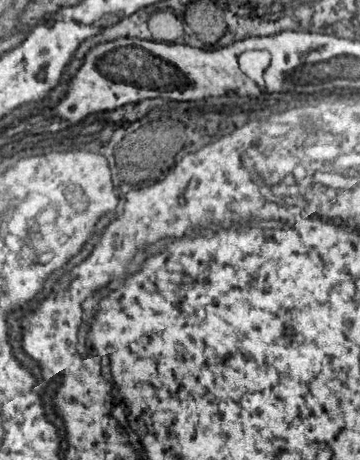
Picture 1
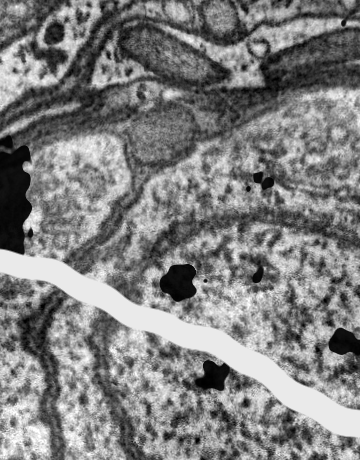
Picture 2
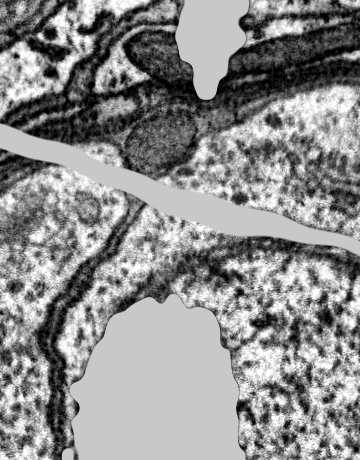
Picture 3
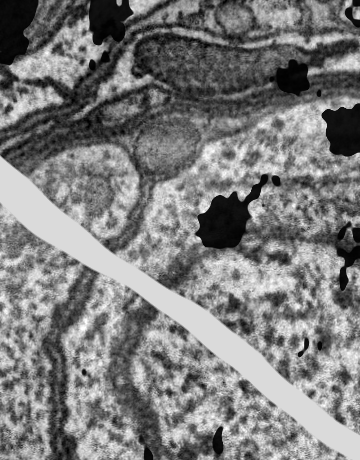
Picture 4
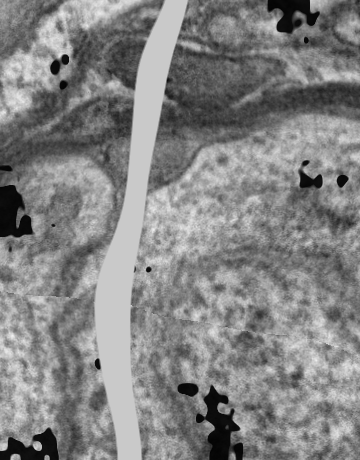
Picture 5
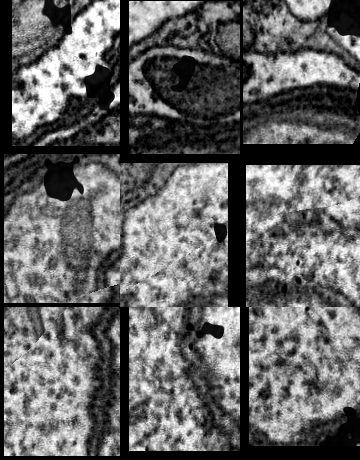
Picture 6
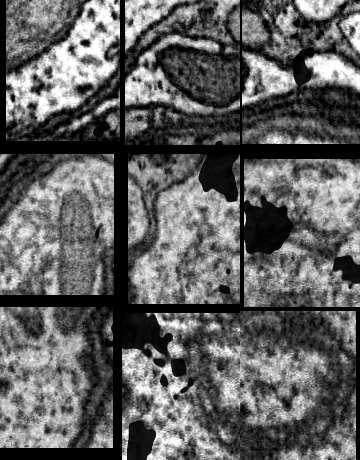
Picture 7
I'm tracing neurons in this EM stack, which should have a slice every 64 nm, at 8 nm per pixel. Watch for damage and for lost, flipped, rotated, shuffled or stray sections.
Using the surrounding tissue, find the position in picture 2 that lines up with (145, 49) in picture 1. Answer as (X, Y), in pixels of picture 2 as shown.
(158, 31)

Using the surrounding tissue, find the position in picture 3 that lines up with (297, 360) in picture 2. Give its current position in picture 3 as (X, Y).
(291, 378)

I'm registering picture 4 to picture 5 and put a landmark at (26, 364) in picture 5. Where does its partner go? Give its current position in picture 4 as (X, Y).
(28, 376)

